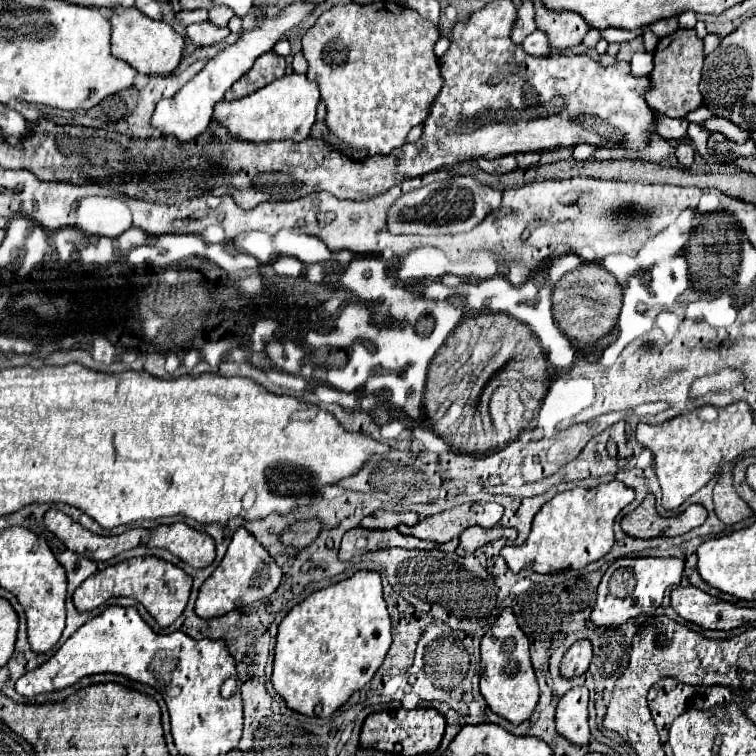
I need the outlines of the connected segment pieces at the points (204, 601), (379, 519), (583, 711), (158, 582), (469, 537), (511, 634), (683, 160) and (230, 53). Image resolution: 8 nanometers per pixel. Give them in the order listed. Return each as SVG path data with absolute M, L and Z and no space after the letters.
M239 528L227 548L227 554L223 556L219 568L203 582L197 602L195 602L195 612L205 618L219 618L237 606L249 606L257 600L263 600L271 596L281 582L281 568L275 564L275 560L269 556L269 552L255 540L251 532L245 528Z
M377 510L375 514L369 514L361 520L363 528L375 528L375 530L389 530L397 528L399 524L413 526L419 520L415 512L387 512L387 510Z
M575 686L559 700L555 712L557 732L573 744L587 744L591 736L587 724L587 700L587 686Z
M137 556L137 558L123 560L115 566L109 566L101 572L95 572L93 576L89 576L75 590L73 604L77 606L77 610L85 612L85 610L93 610L93 608L101 606L109 598L129 596L129 598L135 598L137 602L141 602L161 628L167 628L185 610L189 594L191 594L191 582L193 582L193 578L189 574L185 574L181 568L173 566L171 562L165 562L157 556Z
M481 526L467 528L467 530L461 534L461 538L459 538L461 542L459 542L459 546L457 546L457 554L459 554L459 556L467 556L469 552L475 552L475 550L481 548L483 544L499 538L501 532L503 532L501 526L495 526L495 528L491 528L491 530L485 530L485 528L481 528Z
M505 608L497 622L481 638L481 682L479 690L491 712L507 718L511 724L521 724L535 710L539 686L529 660L529 640L513 618L513 610Z
M679 144L675 148L675 156L679 160L679 166L683 166L687 170L693 166L693 154L695 154L695 150L693 150L691 144Z
M293 2L293 4L285 6L283 10L279 10L277 16L267 16L265 20L261 20L253 30L243 30L241 36L239 36L239 40L235 44L227 46L215 58L211 58L207 62L207 66L193 80L189 80L175 96L165 98L165 100L161 100L157 104L157 108L153 112L153 118L151 118L151 124L155 128L159 128L163 134L175 136L181 142L189 142L189 140L197 138L209 126L211 116L213 116L213 106L219 100L223 100L223 94L241 76L245 76L251 70L253 62L261 54L271 52L273 46L285 36L285 32L289 32L291 28L299 26L305 18L309 18L315 12L315 8L317 8L315 2Z

